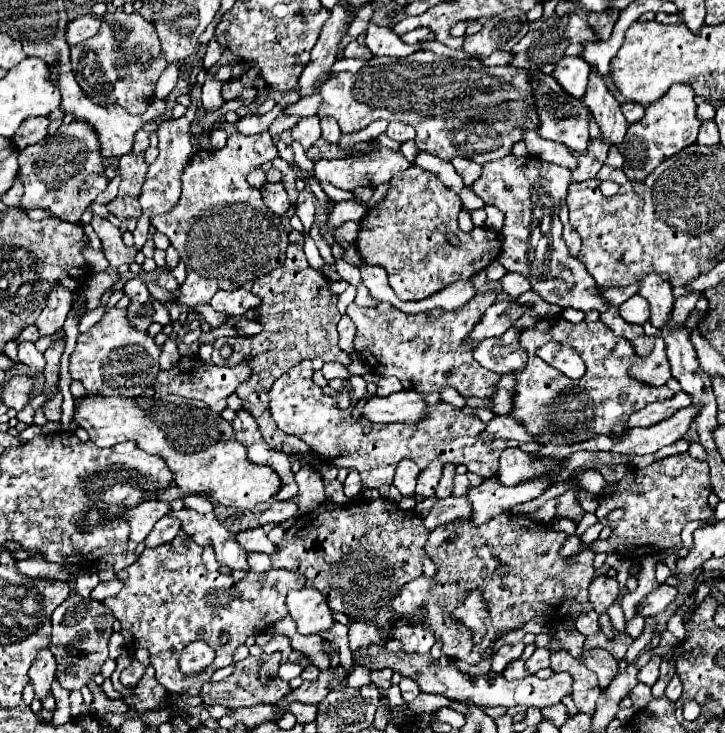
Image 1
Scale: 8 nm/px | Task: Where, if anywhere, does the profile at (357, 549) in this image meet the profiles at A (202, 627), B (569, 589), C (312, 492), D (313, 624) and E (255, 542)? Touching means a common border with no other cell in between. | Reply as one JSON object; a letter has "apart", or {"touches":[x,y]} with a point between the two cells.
{"A":{"touches":[292,572]},"B":{"touches":[406,582]},"C":{"touches":[312,510]},"D":{"touches":[322,594]},"E":{"touches":[277,552]}}

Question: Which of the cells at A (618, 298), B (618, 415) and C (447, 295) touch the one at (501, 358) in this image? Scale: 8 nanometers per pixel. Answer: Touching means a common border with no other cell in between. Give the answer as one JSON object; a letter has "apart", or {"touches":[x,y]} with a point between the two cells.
{"A":"apart","B":{"touches":[524,350]},"C":"apart"}

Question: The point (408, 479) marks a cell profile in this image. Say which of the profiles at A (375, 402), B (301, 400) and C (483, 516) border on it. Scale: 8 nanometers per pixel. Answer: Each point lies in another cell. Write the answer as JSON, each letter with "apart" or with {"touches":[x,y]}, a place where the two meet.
{"A":"apart","B":{"touches":[400,461]},"C":"apart"}

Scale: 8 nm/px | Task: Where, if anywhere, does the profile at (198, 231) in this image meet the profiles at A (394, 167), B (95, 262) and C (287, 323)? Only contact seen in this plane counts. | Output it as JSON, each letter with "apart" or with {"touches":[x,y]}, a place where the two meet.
{"A":"apart","B":"apart","C":{"touches":[284,260]}}

